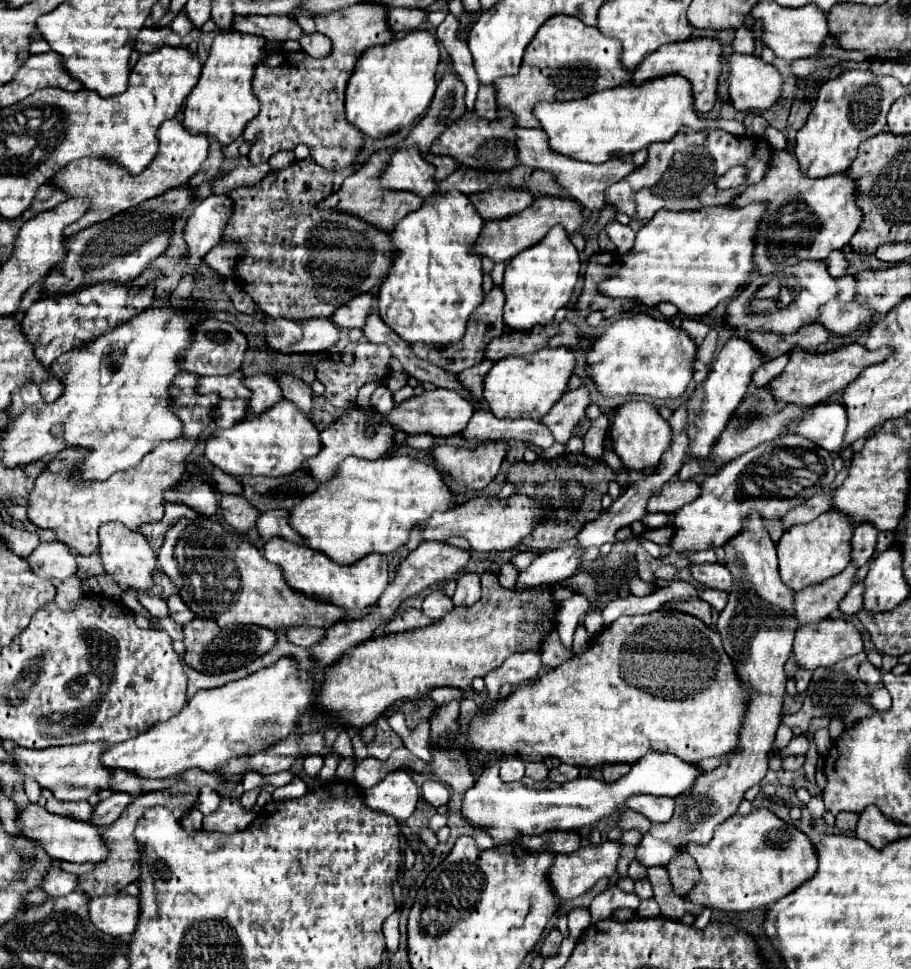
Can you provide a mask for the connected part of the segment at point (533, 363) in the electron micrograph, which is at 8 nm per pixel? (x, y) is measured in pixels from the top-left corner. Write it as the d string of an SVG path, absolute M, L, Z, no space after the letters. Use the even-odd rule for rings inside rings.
M546 347L532 357L504 357L494 363L484 379L484 401L488 403L488 409L500 419L544 417L554 407L554 403L568 391L568 381L574 373L574 367L576 357L570 347Z

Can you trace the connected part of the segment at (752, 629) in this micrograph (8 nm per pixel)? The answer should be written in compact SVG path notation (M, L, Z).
M754 517L754 521L750 521L750 525L746 525L746 529L742 529L742 533L738 533L738 537L732 537L724 545L724 549L726 549L726 561L728 561L726 567L730 569L730 573L732 573L734 581L738 581L738 585L734 585L734 589L730 591L728 605L720 613L716 629L722 635L722 643L724 643L726 653L730 653L732 661L736 663L740 679L746 685L750 685L758 695L752 695L750 709L746 713L746 727L742 727L742 743L738 745L740 753L730 763L722 763L714 771L708 771L706 777L702 777L702 781L698 781L698 785L694 785L694 789L690 793L686 793L686 797L678 797L674 817L666 825L652 825L650 831L636 845L636 861L644 867L666 867L672 857L680 855L686 849L688 843L706 845L712 839L714 829L736 813L740 801L744 799L744 793L752 785L758 785L762 781L762 777L766 775L766 771L768 771L768 751L774 743L774 735L776 735L776 729L780 725L782 703L784 703L784 693L786 693L784 663L792 653L792 641L794 641L794 635L800 627L800 623L794 615L794 595L796 593L780 579L776 547L772 543L768 531L764 529L764 523L758 521L758 517Z

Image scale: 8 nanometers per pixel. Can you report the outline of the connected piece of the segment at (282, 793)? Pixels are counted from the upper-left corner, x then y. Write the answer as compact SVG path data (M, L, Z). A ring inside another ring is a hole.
M294 777L288 785L276 788L272 794L272 798L274 801L294 799L294 797L302 797L302 795L306 795L306 791L308 791L308 787L306 787L304 779Z

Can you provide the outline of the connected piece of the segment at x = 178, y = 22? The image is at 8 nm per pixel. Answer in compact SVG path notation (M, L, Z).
M180 11L176 17L174 17L174 21L170 23L170 27L180 35L180 37L184 37L184 35L188 35L192 29L194 29L194 25L192 25L192 21L188 19L188 15L184 13L184 11Z

